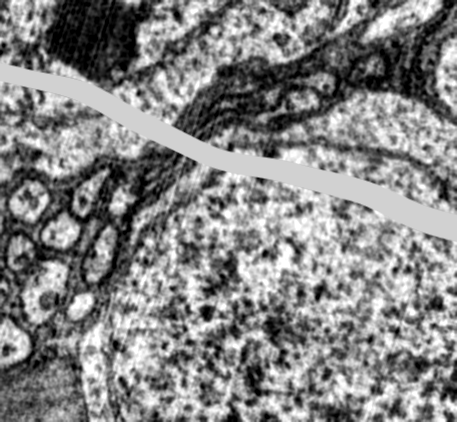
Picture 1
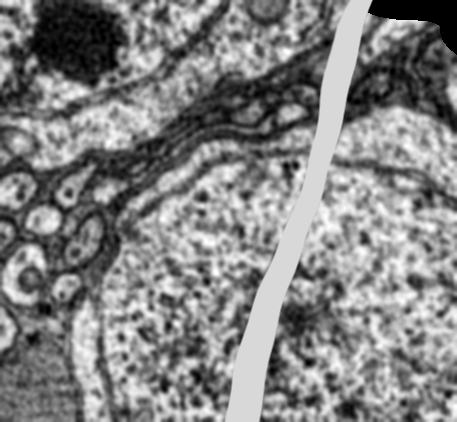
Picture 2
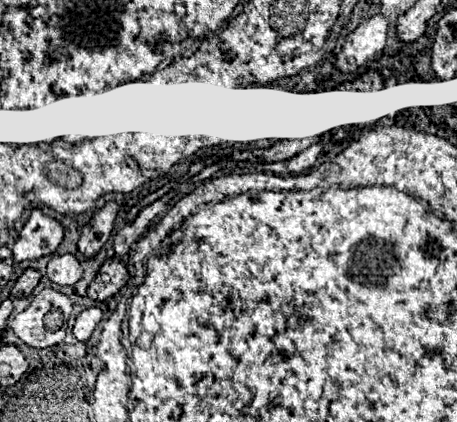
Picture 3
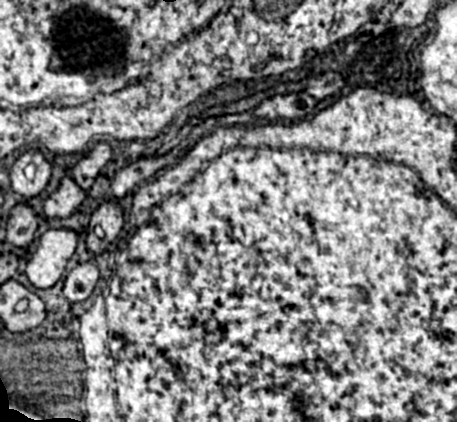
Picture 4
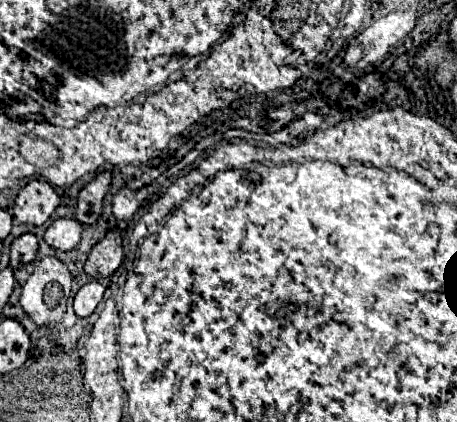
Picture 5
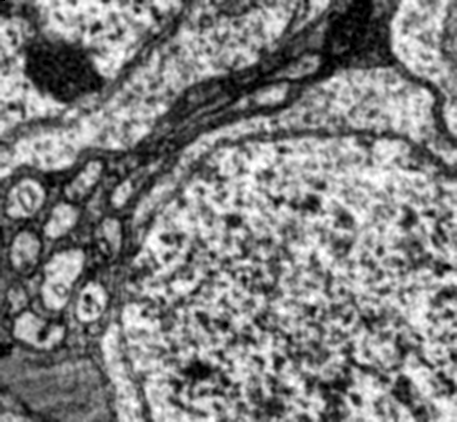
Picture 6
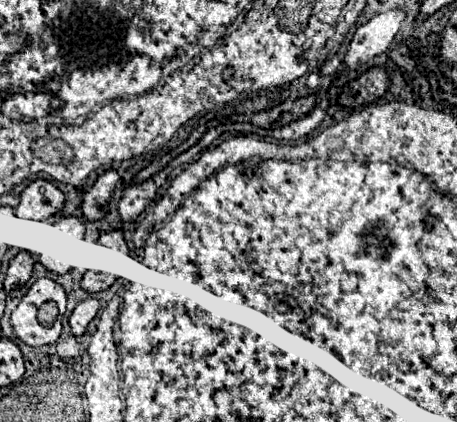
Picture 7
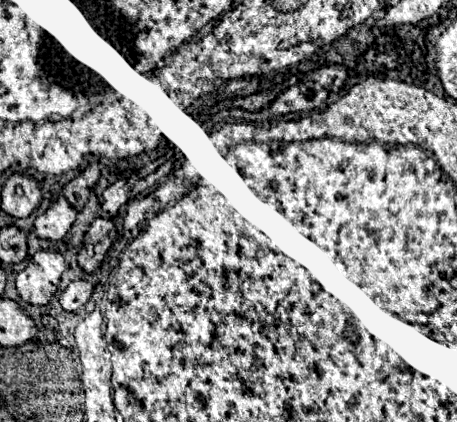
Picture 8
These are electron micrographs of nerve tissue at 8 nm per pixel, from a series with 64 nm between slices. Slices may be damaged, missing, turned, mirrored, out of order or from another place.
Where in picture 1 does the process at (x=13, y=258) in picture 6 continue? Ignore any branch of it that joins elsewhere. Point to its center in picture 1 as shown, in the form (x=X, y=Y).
(x=21, y=254)

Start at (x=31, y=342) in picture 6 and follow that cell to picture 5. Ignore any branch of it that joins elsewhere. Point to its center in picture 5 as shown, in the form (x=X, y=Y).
(x=11, y=344)

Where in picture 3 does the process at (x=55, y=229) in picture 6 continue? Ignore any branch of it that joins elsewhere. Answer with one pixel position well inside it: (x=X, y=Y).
(x=64, y=270)

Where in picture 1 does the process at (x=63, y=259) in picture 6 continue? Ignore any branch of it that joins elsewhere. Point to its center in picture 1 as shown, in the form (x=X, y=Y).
(x=51, y=277)

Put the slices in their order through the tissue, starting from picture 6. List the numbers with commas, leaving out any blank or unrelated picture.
6, 4, 8, 1, 2, 5, 7, 3

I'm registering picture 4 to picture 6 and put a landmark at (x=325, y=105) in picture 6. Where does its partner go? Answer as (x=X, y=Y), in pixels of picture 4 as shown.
(x=341, y=122)

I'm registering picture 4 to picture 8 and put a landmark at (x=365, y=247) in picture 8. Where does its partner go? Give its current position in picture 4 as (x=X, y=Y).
(x=359, y=254)

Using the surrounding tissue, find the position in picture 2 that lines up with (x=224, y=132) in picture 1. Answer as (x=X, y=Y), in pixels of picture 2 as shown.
(x=210, y=139)

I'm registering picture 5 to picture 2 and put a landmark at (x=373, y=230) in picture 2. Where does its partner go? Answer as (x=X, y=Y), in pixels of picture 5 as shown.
(x=358, y=224)

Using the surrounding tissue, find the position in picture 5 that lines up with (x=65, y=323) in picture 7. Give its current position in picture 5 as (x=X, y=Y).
(x=70, y=312)

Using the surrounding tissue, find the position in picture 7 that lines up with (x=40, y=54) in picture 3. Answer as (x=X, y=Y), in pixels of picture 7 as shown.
(x=43, y=71)

